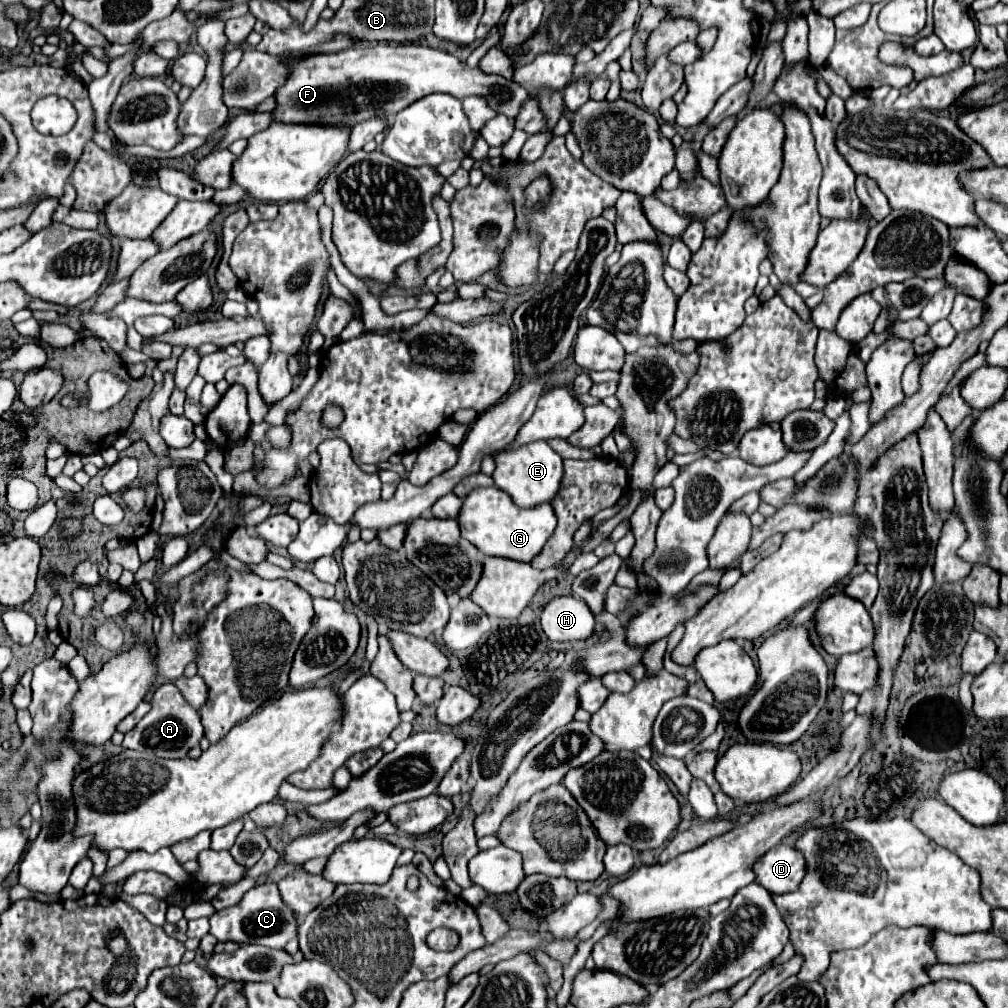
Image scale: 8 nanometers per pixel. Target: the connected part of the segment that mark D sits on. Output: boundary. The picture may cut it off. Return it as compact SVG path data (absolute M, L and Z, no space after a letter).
M776 845L762 855L752 869L756 873L756 883L760 883L772 895L788 893L804 879L804 857L800 857L800 853L788 845Z

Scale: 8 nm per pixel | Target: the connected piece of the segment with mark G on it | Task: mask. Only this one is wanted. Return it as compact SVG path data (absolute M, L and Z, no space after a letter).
M480 487L464 499L458 523L462 537L472 541L484 555L530 563L554 533L556 515L550 503L540 505L540 509L520 509L512 497L498 487Z

